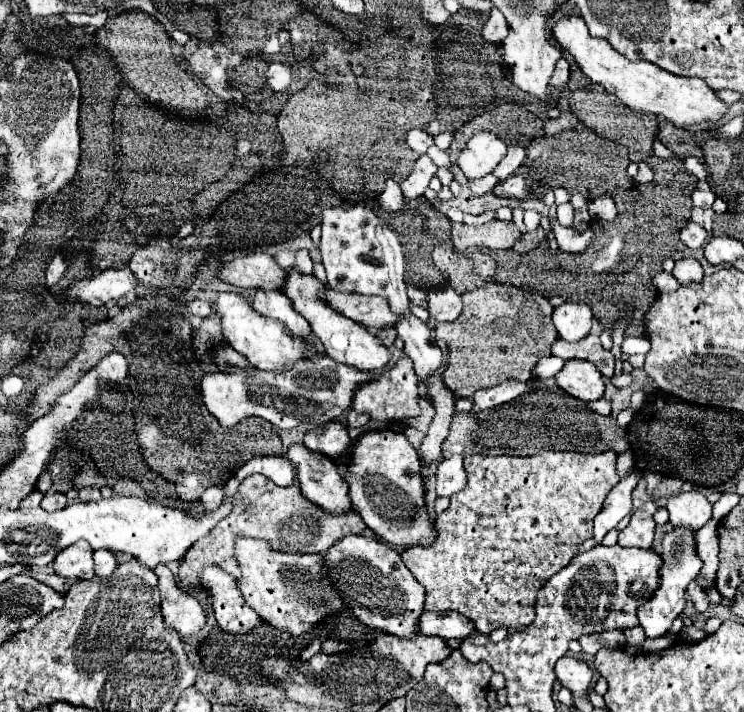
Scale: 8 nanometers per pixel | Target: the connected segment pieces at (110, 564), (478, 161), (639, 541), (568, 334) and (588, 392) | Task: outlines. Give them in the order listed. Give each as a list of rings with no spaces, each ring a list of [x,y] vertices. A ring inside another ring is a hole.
[[[106,549],[94,551],[94,575],[96,577],[110,577],[116,567],[118,567],[118,563],[116,563],[112,551],[106,551]]]
[[[476,133],[462,149],[456,165],[462,169],[466,179],[478,179],[496,169],[496,165],[506,157],[506,143],[494,133]]]
[[[652,501],[644,503],[642,507],[638,507],[632,513],[630,523],[620,531],[618,535],[618,545],[622,547],[640,547],[640,549],[650,549],[652,541],[654,541],[654,513],[656,513],[656,505]]]
[[[562,303],[554,309],[552,321],[564,341],[580,341],[590,333],[592,311],[584,303]]]
[[[580,359],[566,361],[566,367],[556,375],[558,387],[582,401],[596,401],[604,395],[604,377],[596,365]]]

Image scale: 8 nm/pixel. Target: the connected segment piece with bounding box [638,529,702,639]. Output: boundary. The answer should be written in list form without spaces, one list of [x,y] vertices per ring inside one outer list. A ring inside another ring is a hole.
[[[672,529],[670,533],[664,535],[662,539],[662,583],[658,587],[658,591],[654,593],[654,599],[650,599],[648,603],[644,603],[638,609],[638,619],[640,619],[640,627],[644,629],[644,635],[654,639],[654,637],[662,637],[670,631],[674,619],[682,613],[684,605],[686,605],[686,587],[688,583],[698,575],[702,561],[696,555],[694,549],[694,533],[686,531],[686,529]]]

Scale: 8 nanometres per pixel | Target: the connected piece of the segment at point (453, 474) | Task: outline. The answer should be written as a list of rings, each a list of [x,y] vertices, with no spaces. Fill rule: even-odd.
[[[452,455],[438,463],[436,469],[436,493],[438,497],[452,497],[466,485],[466,473],[462,465],[462,455]]]

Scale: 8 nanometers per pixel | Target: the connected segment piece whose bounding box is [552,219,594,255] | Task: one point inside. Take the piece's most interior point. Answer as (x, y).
(571, 241)

